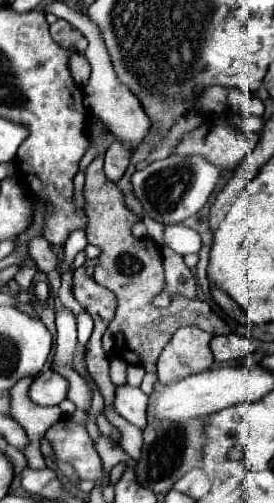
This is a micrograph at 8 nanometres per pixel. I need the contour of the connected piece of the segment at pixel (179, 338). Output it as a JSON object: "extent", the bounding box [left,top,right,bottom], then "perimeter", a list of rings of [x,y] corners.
{"extent":[158,327,214,385],"perimeter":[[[196,327],[178,329],[160,353],[158,381],[162,385],[168,385],[182,377],[210,369],[214,363],[212,351],[208,347],[210,339],[210,333]]]}

